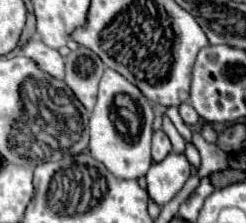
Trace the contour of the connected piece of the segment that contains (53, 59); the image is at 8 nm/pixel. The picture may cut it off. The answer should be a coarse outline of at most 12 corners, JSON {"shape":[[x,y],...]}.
{"shape":[[43,41],[21,49],[49,75],[63,79],[63,57]]}

